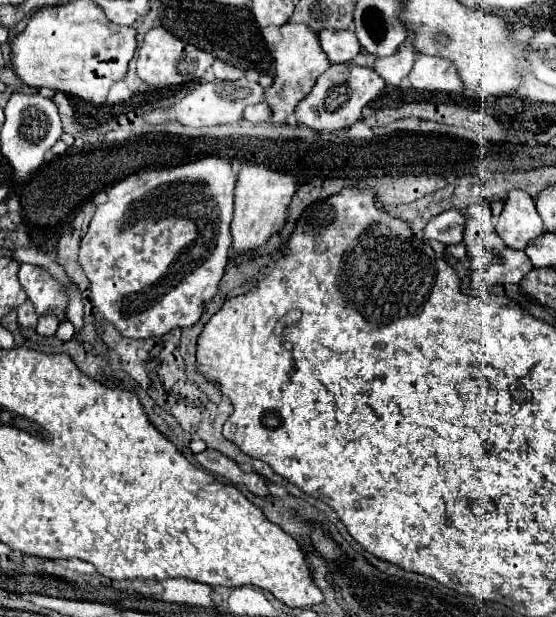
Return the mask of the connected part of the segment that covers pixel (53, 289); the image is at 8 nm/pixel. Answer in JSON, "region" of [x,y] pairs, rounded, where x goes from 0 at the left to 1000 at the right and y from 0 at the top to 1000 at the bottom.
{"region":[[[40,426],[32,449],[36,449],[36,459],[40,459],[50,485],[61,491],[68,511],[76,511],[83,504],[97,504],[104,511],[104,517],[119,514],[119,507],[115,507],[119,481],[112,478],[112,465],[97,449],[90,449],[90,442],[83,436]]]}

